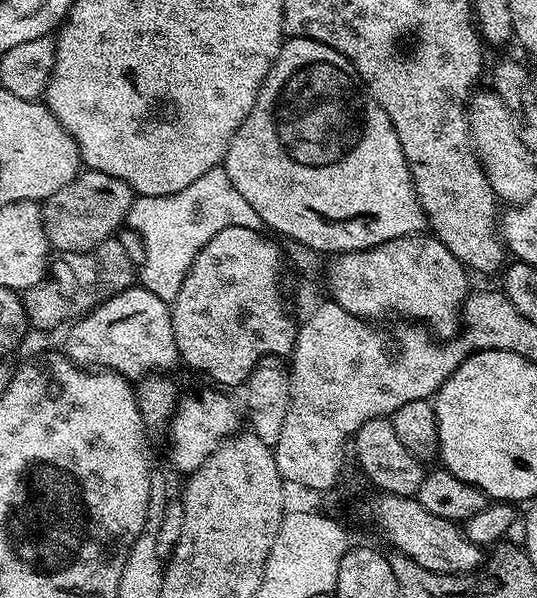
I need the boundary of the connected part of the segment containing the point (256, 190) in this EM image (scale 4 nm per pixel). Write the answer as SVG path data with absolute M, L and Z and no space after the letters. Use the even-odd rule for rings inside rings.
M293 36L285 39L281 44L278 58L274 58L274 62L258 90L258 98L254 102L246 122L242 122L242 126L238 126L238 130L226 150L222 167L229 176L230 182L233 183L234 189L238 190L238 194L250 202L251 209L259 215L265 229L271 230L277 237L304 243L308 248L321 254L327 253L326 251L336 251L336 254L360 254L365 250L377 248L385 241L391 242L403 236L415 236L423 233L426 228L424 211L420 206L420 199L416 197L416 187L412 181L406 158L402 154L402 142L398 142L398 134L394 130L386 110L382 110L382 106L378 106L378 102L365 91L360 83L360 76L345 56L338 54L338 50L305 36ZM355 216L367 216L370 220L377 220L384 227L384 236L380 232L355 232L352 228L332 228L332 220L352 220Z

